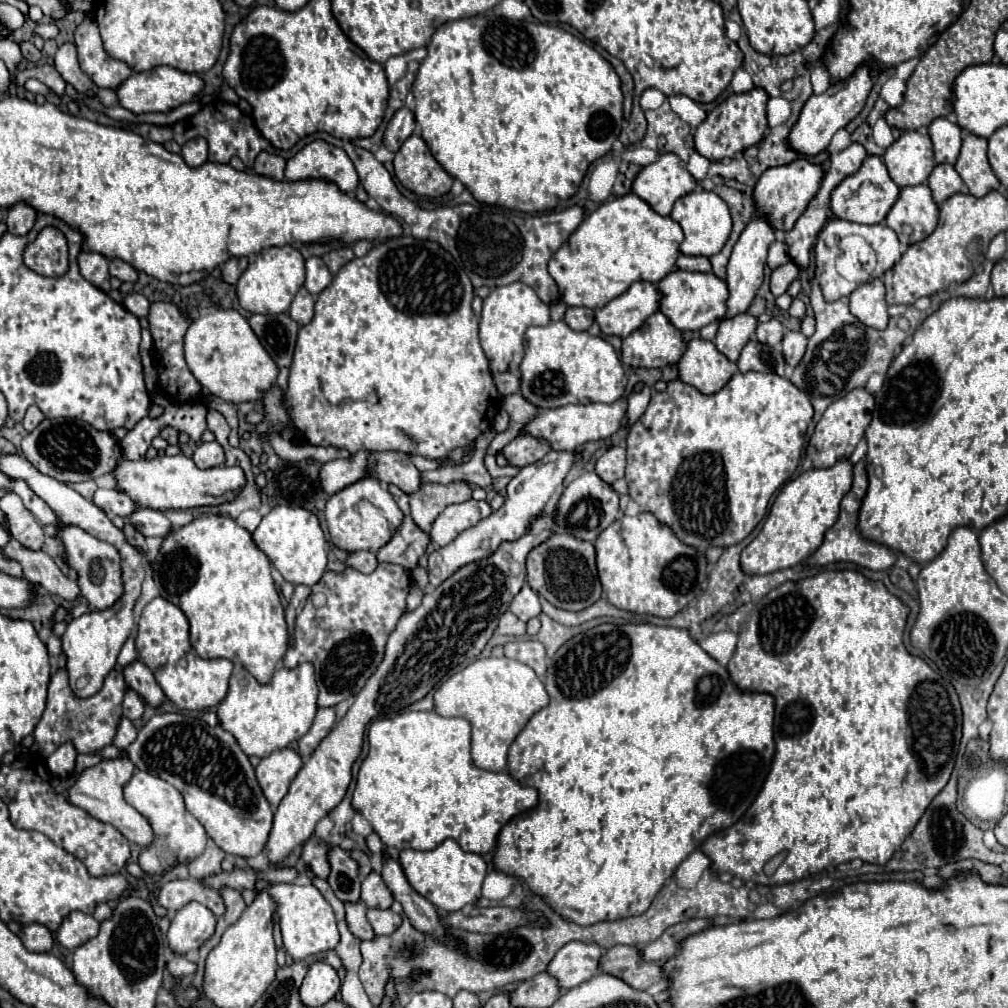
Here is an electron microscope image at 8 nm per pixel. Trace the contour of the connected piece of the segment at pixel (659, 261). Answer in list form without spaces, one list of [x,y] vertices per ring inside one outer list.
[[[629,193],[599,205],[549,261],[561,301],[575,307],[603,307],[635,281],[661,281],[679,257],[683,231],[671,217],[657,215],[643,199]]]

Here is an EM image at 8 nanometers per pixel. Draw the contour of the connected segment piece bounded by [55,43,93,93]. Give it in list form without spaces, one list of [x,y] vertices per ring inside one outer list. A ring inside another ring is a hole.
[[[63,43],[55,55],[55,69],[59,75],[75,87],[77,93],[87,93],[93,87],[93,81],[79,69],[77,49],[73,43]]]

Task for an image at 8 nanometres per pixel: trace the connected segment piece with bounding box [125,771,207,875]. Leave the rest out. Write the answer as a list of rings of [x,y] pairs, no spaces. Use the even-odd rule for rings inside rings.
[[[139,771],[125,785],[125,799],[129,805],[133,805],[141,815],[145,815],[151,821],[153,831],[155,831],[153,845],[145,847],[143,853],[139,855],[139,865],[145,873],[151,873],[151,875],[165,873],[175,863],[189,863],[193,857],[203,853],[205,843],[207,843],[205,827],[187,811],[183,795],[173,785],[169,785],[167,781],[155,775]]]

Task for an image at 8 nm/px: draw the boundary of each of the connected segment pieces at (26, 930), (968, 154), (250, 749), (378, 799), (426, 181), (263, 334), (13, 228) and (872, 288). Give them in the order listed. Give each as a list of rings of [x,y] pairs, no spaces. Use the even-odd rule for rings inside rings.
[[[31,923],[31,925],[23,925],[21,931],[17,933],[19,939],[23,941],[27,951],[49,951],[53,947],[53,937],[49,933],[47,927],[39,925],[39,923]]]
[[[965,133],[955,171],[961,175],[973,197],[983,197],[985,193],[999,187],[999,181],[987,163],[987,139],[983,137]]]
[[[301,663],[295,669],[281,667],[273,673],[269,683],[259,683],[247,669],[237,669],[229,681],[229,693],[217,709],[221,727],[235,735],[243,753],[269,757],[277,749],[285,749],[291,741],[301,739],[313,725],[317,713],[315,667]]]
[[[407,711],[393,719],[377,719],[369,727],[369,755],[361,763],[353,809],[359,811],[389,849],[429,851],[445,839],[455,839],[463,851],[485,855],[495,851],[501,827],[539,803],[537,789],[523,787],[509,771],[483,771],[471,761],[471,725],[467,719],[447,719],[435,711]]]
[[[411,135],[395,153],[395,177],[399,183],[423,197],[441,197],[449,193],[453,179],[433,159],[429,147],[419,135]]]
[[[251,315],[249,325],[259,337],[261,345],[265,351],[271,355],[271,359],[279,367],[279,377],[276,379],[276,385],[283,391],[286,391],[289,377],[289,365],[293,359],[293,349],[299,333],[299,325],[287,315]]]
[[[17,203],[7,211],[7,227],[11,235],[27,235],[33,229],[33,223],[37,219],[35,209],[31,209],[25,203]]]
[[[873,279],[869,283],[859,285],[849,297],[851,313],[867,327],[887,329],[887,303],[885,303],[885,287],[881,279]]]

